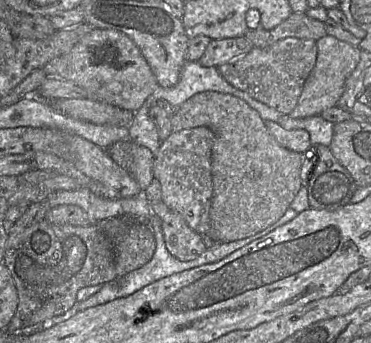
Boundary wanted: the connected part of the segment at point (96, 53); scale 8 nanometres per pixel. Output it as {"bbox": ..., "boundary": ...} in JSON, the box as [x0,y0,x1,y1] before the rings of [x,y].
{"bbox":[43,28,160,112],"boundary":[[[93,28],[69,52],[52,59],[43,69],[48,76],[57,76],[79,85],[85,89],[89,99],[106,102],[132,112],[141,108],[147,98],[160,87],[138,46],[131,38],[116,30]]]}

